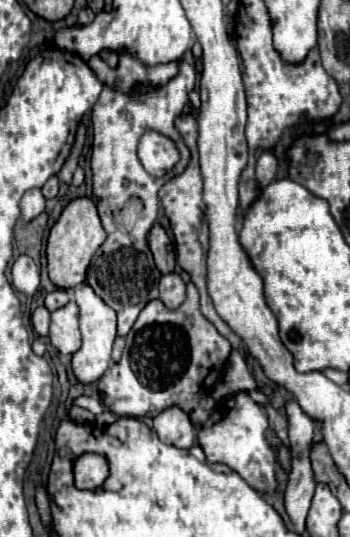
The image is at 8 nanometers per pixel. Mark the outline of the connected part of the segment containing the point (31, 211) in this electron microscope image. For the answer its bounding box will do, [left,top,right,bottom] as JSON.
[20,189,46,221]

